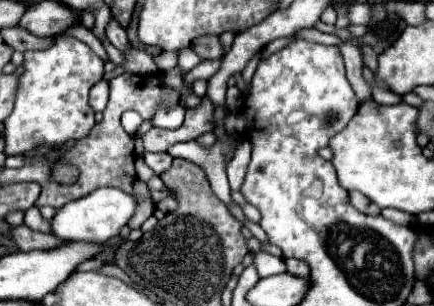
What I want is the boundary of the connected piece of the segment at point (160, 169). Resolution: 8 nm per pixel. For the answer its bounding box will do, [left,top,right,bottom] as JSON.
[143,154,173,176]

